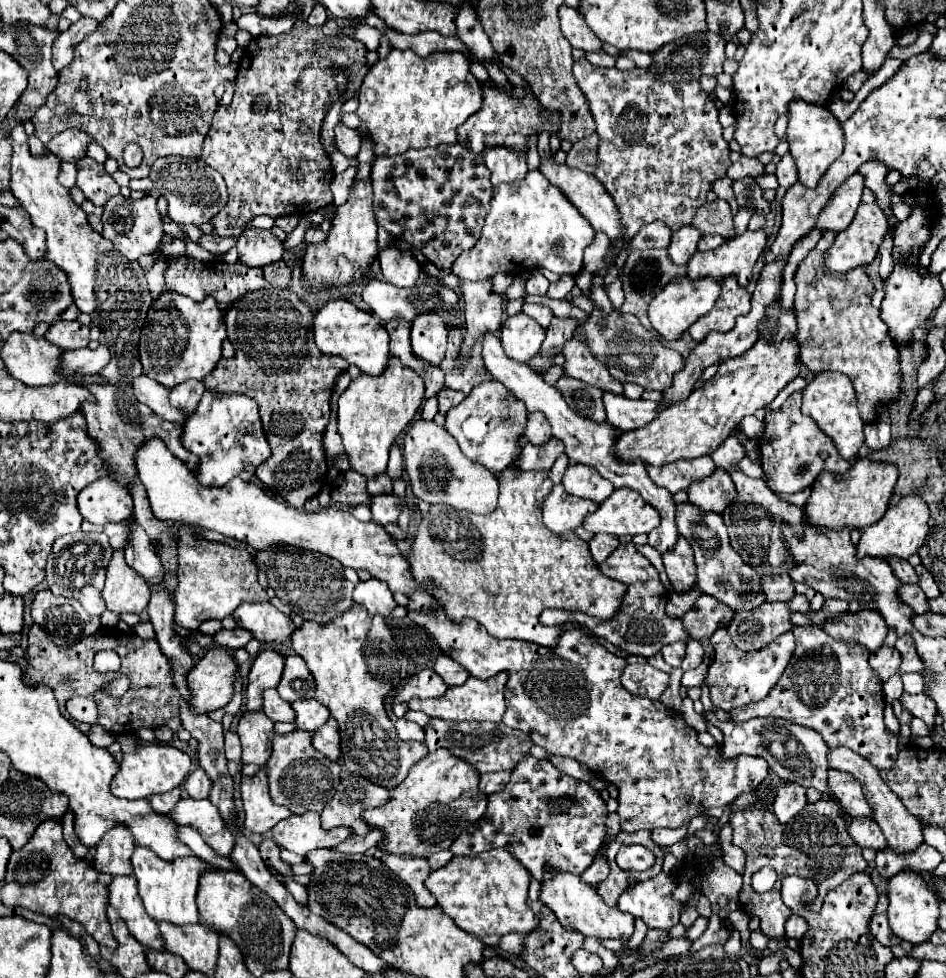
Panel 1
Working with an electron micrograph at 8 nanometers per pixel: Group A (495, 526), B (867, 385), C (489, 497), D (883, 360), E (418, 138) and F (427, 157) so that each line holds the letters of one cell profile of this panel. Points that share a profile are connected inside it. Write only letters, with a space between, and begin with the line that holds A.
A
B D
C
E
F

